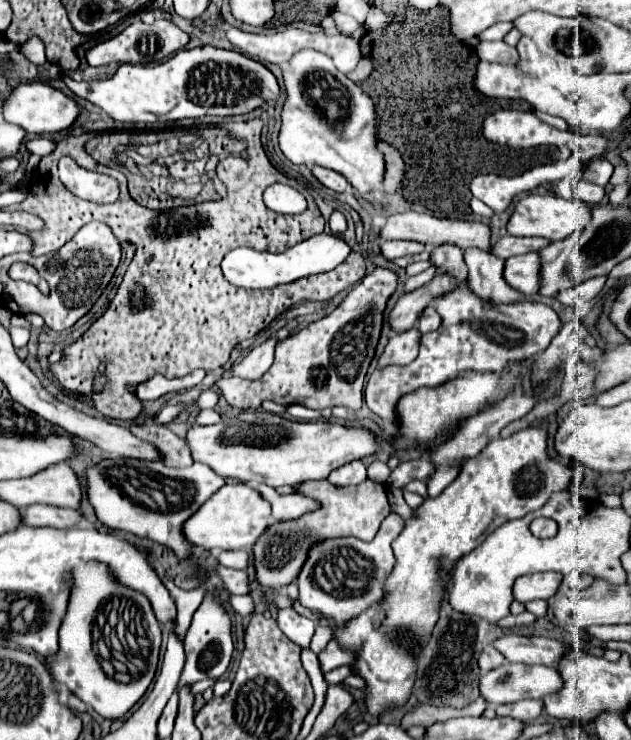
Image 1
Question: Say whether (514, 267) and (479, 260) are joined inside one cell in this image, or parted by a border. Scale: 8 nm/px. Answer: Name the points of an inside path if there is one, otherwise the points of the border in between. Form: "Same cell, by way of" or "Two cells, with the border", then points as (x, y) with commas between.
Two cells, with the border (505, 260), (503, 266), (503, 280), (506, 281), (506, 283), (510, 285), (512, 289), (515, 289), (516, 291), (522, 293), (523, 298)

